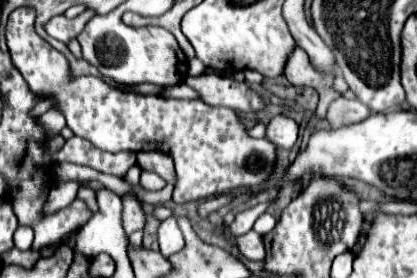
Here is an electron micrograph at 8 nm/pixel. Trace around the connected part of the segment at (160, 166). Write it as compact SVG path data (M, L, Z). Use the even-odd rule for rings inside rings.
M138 152L138 166L148 172L156 172L166 182L174 184L174 162L164 152Z

